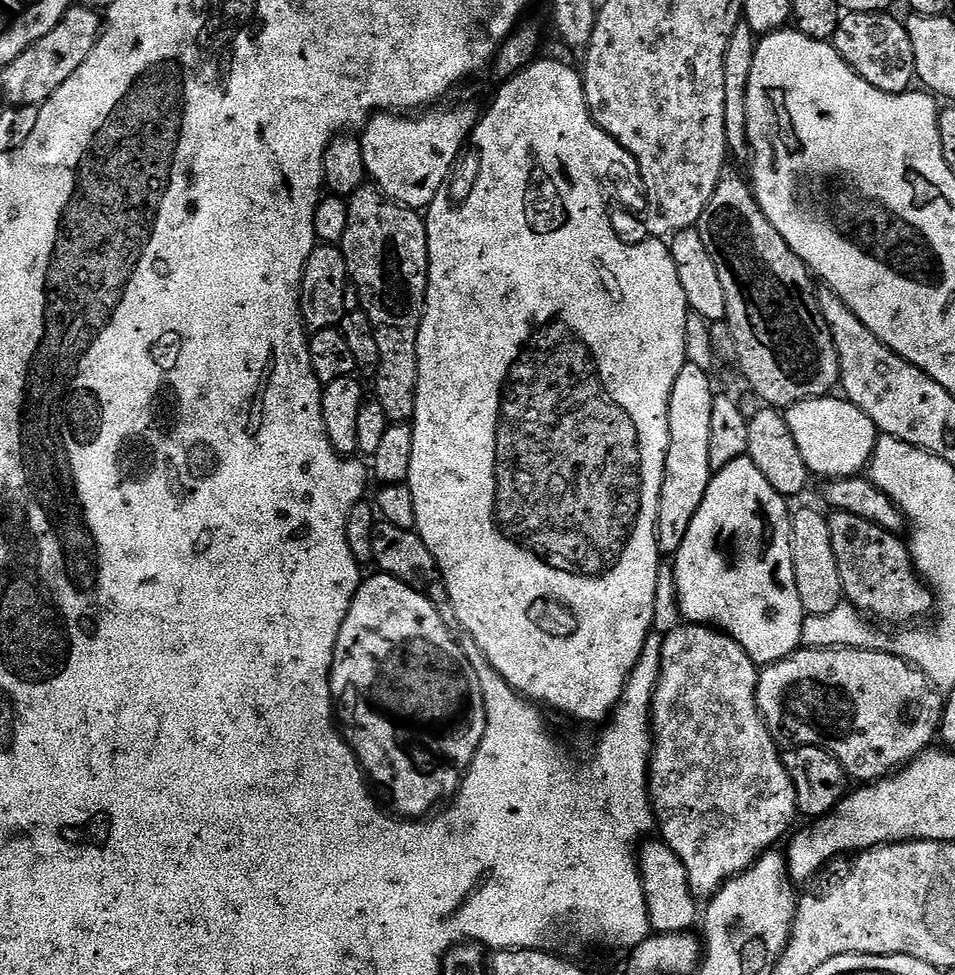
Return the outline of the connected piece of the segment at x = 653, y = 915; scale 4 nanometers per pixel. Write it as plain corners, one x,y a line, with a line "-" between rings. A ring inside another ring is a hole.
649,839
638,852
640,877
644,887
646,910
652,923
652,932
661,936
692,932
695,924
696,927
698,924
698,912
696,916
698,897
692,893
688,871
682,858
678,858
678,854
674,854
674,850
670,850
670,846
665,844
663,839
655,839

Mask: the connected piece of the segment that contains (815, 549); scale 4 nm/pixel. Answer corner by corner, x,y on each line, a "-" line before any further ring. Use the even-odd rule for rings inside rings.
800,508
791,513
792,557
794,574
798,582
798,598
809,616
830,614
844,600
842,578
838,574
838,562
834,558
834,546
830,546
828,516
816,508

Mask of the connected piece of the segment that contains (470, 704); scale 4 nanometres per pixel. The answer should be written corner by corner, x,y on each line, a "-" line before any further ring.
375,575
369,580
368,577
361,579
360,588
354,594
354,602
350,602
346,622
342,622
342,630
338,630
338,642
334,646
334,662
332,663
334,716
338,721
344,741
351,746
352,753
356,755
356,761
363,768
365,777
374,785
375,791
379,793
382,800
382,795
384,795
383,803
397,817
424,818
435,813
441,805
455,797
460,790
460,783
464,781
464,776
468,773
468,767
474,762
474,756
478,754
480,743
486,734
486,706
482,698
482,686
478,686
478,674
474,674
474,666
470,666
466,654
462,654
459,639
454,635
453,629
446,627
442,622
438,610
432,605
427,595
389,576

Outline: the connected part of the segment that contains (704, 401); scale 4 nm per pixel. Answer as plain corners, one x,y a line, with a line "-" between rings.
687,363
670,394
670,446
656,523
660,551
668,558
675,557
686,539
686,530
690,530
690,522
694,522
694,514
698,514
698,506
702,506
702,498
714,475
710,466
710,410
714,389
708,375
705,369

